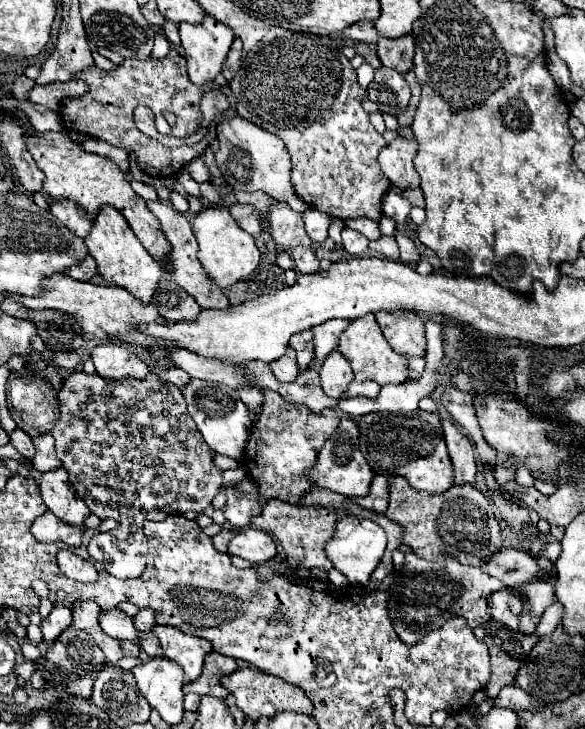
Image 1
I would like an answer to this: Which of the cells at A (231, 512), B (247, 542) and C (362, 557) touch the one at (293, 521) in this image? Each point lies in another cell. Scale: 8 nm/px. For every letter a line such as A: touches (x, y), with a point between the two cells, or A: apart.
A: touches (255, 516)
B: touches (269, 534)
C: touches (328, 541)

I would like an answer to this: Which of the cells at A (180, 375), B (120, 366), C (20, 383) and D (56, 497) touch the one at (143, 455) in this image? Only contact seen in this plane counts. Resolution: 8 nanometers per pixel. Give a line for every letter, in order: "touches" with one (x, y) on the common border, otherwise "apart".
A: touches (168, 382)
B: touches (122, 378)
C: touches (59, 404)
D: touches (74, 490)

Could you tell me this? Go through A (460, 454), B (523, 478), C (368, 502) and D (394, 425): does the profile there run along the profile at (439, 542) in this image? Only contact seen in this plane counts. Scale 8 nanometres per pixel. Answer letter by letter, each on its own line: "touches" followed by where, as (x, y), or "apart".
A: touches (464, 483)
B: apart
C: touches (388, 495)
D: touches (417, 489)

